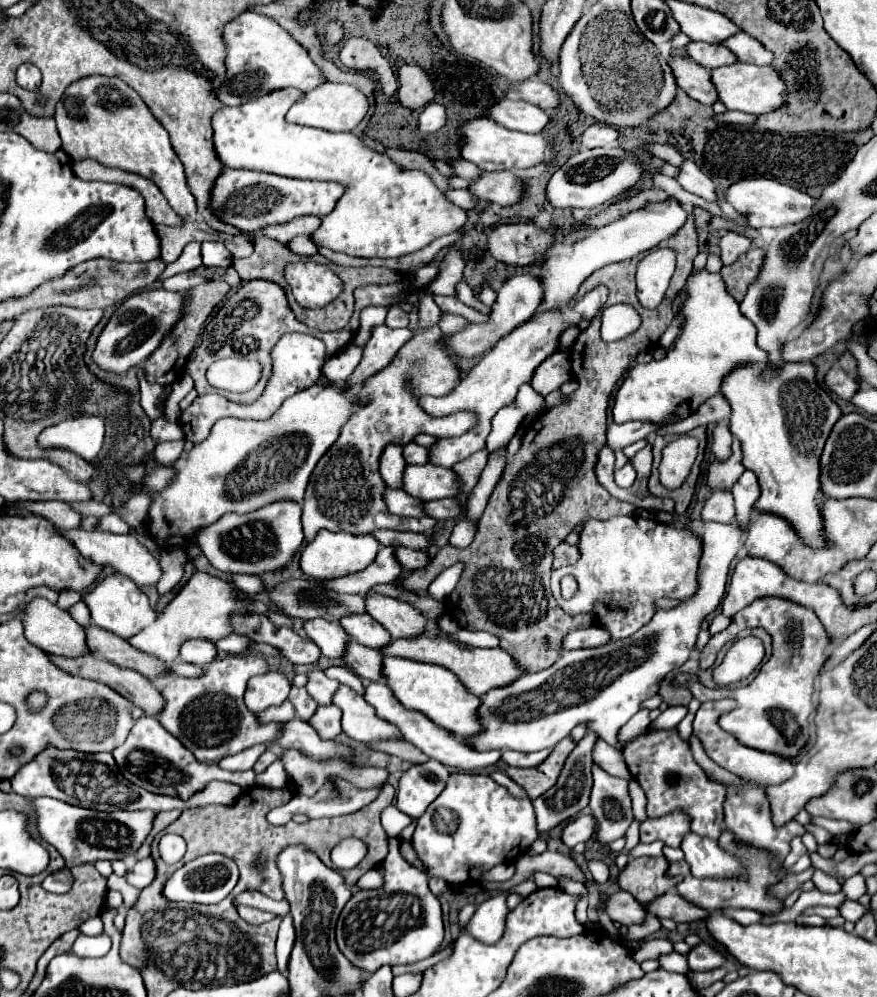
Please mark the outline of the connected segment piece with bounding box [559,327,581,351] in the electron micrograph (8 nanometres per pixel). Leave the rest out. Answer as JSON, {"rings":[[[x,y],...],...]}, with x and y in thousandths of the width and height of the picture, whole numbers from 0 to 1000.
{"rings":[[[651,328],[651,330],[647,330],[642,336],[640,336],[640,348],[637,350],[642,350],[642,352],[649,352],[651,348],[653,348],[653,344],[656,344],[656,340],[658,340],[658,336],[660,336],[662,332],[658,330],[658,328]]]}

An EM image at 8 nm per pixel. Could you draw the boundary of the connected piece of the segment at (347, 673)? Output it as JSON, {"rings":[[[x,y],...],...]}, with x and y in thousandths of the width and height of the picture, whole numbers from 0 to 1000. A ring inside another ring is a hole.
{"rings":[[[380,667],[380,669],[375,669],[375,671],[371,671],[368,673],[373,679],[377,679],[377,681],[384,681],[387,685],[391,685],[391,687],[398,687],[403,693],[407,693],[409,697],[414,697],[414,685],[412,685],[412,681],[396,669],[396,667]]]}

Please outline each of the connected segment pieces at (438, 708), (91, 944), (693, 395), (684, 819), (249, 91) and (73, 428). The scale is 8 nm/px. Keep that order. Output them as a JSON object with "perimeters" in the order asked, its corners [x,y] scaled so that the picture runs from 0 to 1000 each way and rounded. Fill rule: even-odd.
{"perimeters":[[[[439,659],[437,661],[437,677],[439,685],[446,689],[450,699],[471,713],[482,715],[489,719],[496,727],[519,735],[523,739],[539,739],[551,733],[551,727],[546,723],[546,699],[535,695],[530,687],[521,681],[519,675],[503,667],[494,665],[478,665],[469,661],[457,661],[457,659]]],[[[120,936],[111,938],[111,940],[90,938],[81,950],[81,954],[90,960],[117,960],[122,956],[122,952],[127,952],[127,942]]],[[[799,270],[797,274],[790,274],[786,278],[781,290],[786,294],[786,300],[781,302],[777,312],[781,322],[770,348],[765,348],[761,352],[761,358],[754,362],[742,362],[738,366],[726,364],[717,370],[710,386],[706,388],[701,396],[701,406],[699,406],[701,424],[713,424],[713,422],[756,424],[756,422],[763,422],[767,416],[772,416],[772,420],[781,420],[790,416],[802,402],[820,394],[820,388],[824,384],[824,378],[829,378],[829,374],[834,374],[843,366],[859,366],[859,364],[871,364],[876,361],[875,354],[863,347],[861,326],[845,316],[843,304],[829,294],[820,274],[813,276],[806,270]]],[[[770,813],[754,821],[738,821],[731,825],[731,844],[756,844],[763,850],[774,850],[781,836],[786,836],[786,819],[779,813]]],[[[282,11],[266,19],[257,31],[254,39],[259,47],[259,83],[250,89],[250,99],[257,105],[277,105],[279,101],[300,97],[304,93],[339,87],[343,91],[355,91],[368,85],[373,79],[364,73],[361,65],[355,61],[352,53],[341,45],[311,17]]],[[[86,418],[67,426],[54,428],[44,436],[47,448],[74,448],[104,462],[120,440],[120,422],[115,418]]]]}

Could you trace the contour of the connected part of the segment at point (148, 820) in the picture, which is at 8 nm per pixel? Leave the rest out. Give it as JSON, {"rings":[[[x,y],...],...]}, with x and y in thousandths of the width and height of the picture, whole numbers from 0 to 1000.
{"rings":[[[44,799],[38,803],[42,813],[42,831],[47,840],[58,846],[79,870],[108,866],[115,862],[140,862],[145,858],[154,858],[163,848],[165,840],[174,829],[177,815],[174,813],[131,813],[131,815],[113,815],[95,809],[83,809],[65,801]]]}

